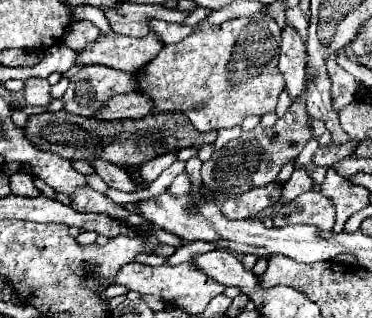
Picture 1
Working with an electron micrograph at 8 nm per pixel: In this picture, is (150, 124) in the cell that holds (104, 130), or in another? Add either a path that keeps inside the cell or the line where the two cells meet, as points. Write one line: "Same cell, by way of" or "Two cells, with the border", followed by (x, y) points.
Same cell, by way of (128, 135)

